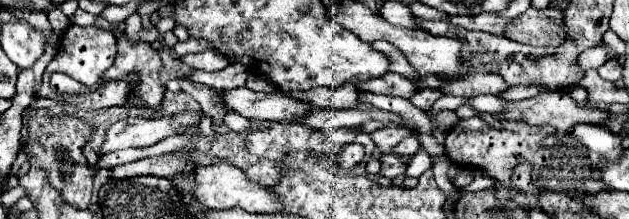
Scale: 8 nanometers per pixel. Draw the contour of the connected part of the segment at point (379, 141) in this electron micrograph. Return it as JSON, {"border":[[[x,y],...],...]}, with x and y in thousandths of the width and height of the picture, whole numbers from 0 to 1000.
{"border":[[[615,571],[615,580],[606,580],[606,589],[593,598],[590,635],[603,671],[604,694],[612,699],[612,689],[622,689],[647,616],[657,616],[657,598],[641,598],[641,580]]]}

